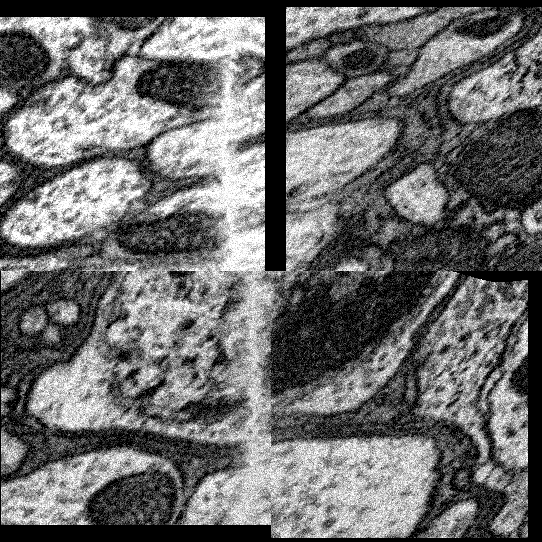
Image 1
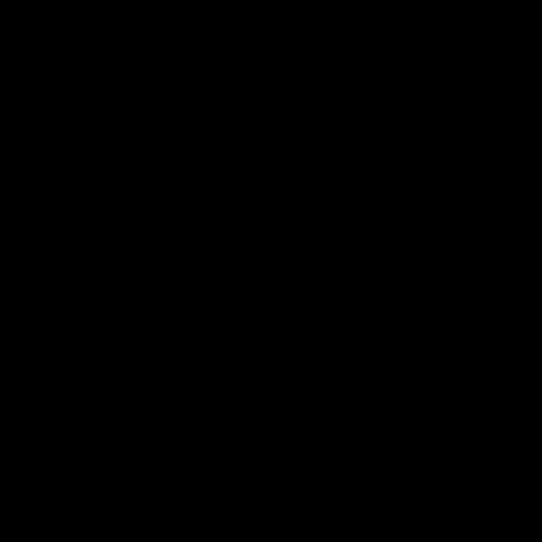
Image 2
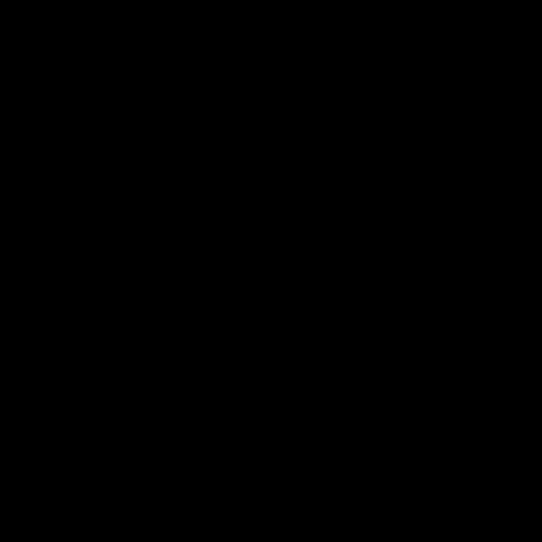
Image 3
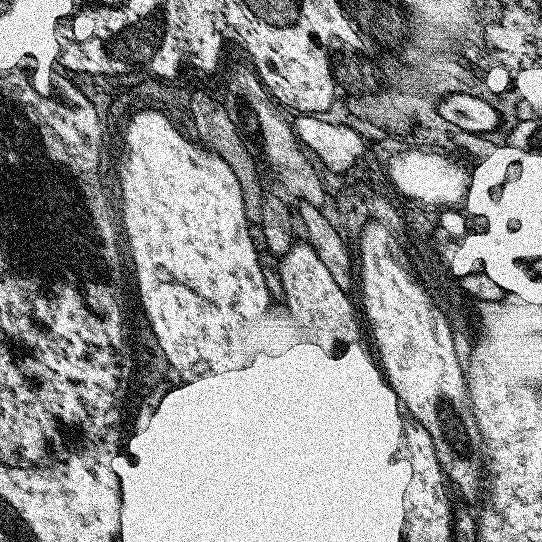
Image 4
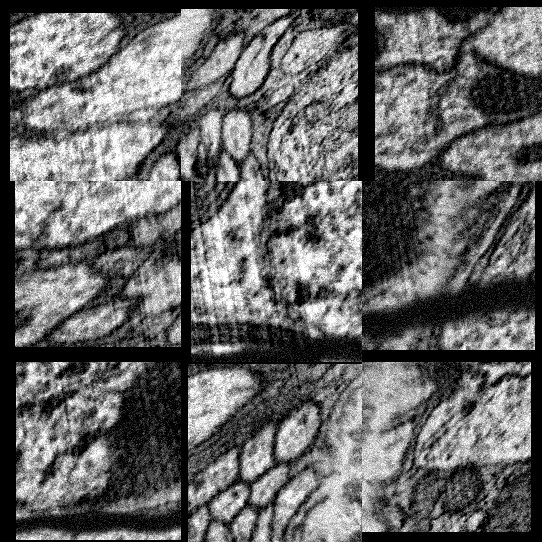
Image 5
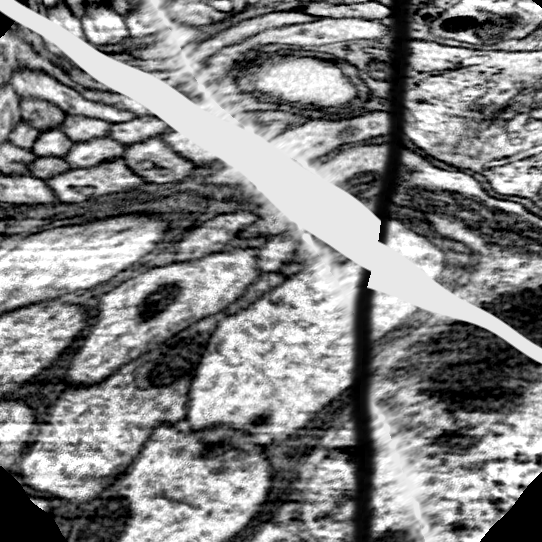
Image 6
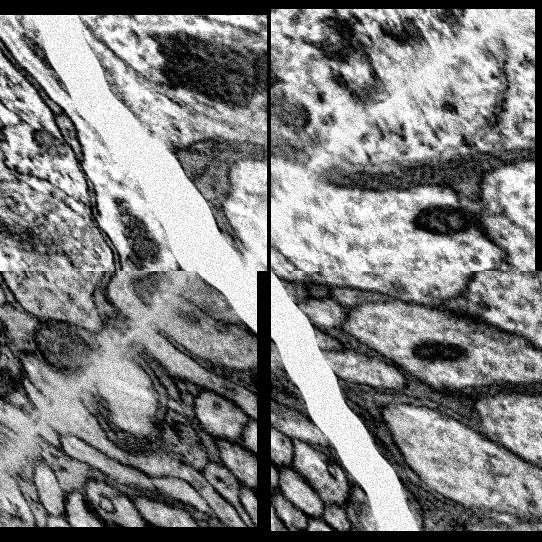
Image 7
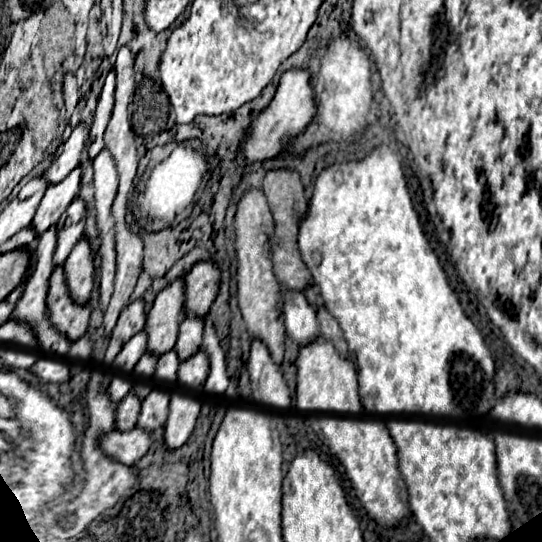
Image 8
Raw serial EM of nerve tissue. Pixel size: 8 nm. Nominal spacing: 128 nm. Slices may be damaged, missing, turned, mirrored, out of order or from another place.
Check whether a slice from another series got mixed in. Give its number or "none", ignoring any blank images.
none

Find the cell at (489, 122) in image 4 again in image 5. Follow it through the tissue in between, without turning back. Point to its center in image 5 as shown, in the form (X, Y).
(250, 73)

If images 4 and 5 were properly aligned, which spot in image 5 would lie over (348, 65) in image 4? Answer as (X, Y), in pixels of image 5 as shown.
(464, 501)

